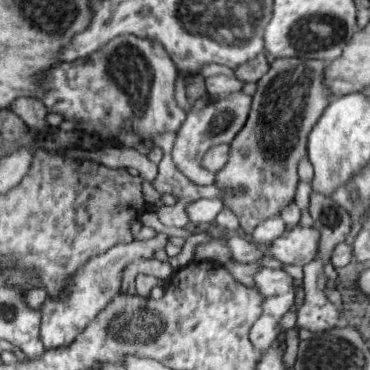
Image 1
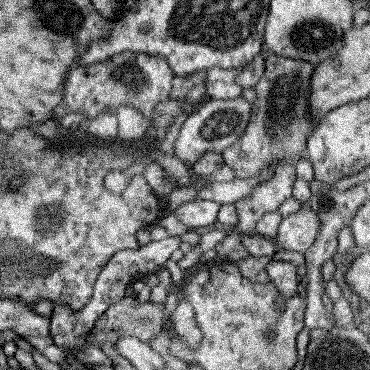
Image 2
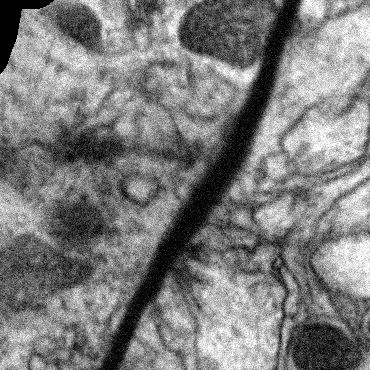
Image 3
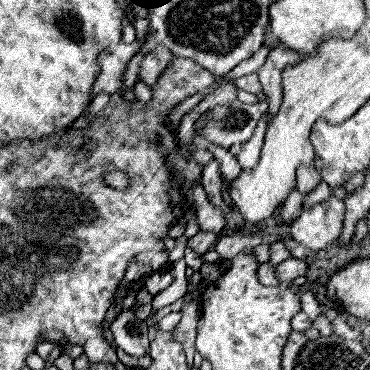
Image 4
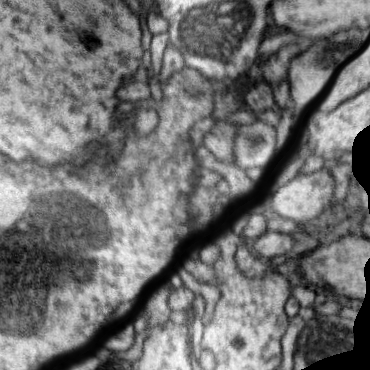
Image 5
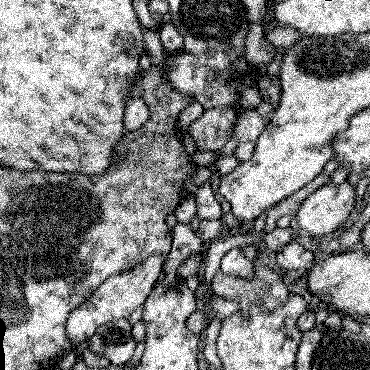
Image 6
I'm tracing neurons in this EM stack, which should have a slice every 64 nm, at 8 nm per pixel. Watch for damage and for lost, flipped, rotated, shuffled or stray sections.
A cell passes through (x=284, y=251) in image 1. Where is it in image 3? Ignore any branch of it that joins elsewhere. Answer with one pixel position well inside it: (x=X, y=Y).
(x=276, y=219)

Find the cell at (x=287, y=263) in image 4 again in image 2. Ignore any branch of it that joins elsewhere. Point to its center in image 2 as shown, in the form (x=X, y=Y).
(x=284, y=274)

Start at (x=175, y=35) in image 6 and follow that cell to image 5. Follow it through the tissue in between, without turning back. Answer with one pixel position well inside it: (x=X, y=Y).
(x=173, y=60)

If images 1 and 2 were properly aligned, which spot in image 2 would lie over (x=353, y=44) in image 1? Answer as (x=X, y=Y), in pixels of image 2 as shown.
(x=350, y=50)

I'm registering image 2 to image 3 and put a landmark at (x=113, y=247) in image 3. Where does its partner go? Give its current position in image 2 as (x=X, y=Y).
(x=91, y=239)

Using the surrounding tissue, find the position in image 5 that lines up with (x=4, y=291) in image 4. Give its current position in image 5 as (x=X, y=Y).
(x=14, y=304)

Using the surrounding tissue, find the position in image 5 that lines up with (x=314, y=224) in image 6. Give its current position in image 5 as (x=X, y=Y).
(x=299, y=208)

